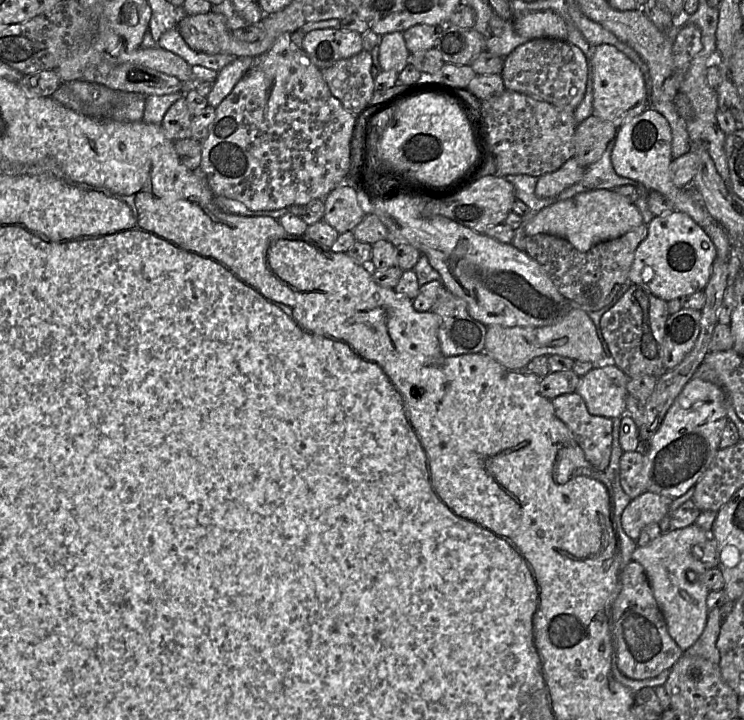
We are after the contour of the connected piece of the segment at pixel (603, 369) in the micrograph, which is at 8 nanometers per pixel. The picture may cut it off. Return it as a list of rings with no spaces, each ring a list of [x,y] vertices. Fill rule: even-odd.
[[[611,361],[599,365],[580,377],[580,383],[575,390],[584,400],[590,414],[606,418],[616,418],[626,415],[627,382],[630,378]]]

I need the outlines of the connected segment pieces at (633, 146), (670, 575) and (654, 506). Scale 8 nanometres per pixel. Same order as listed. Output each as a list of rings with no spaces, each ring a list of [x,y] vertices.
[[[648,107],[642,114],[624,123],[617,128],[614,141],[611,162],[617,175],[640,182],[649,191],[665,195],[675,210],[686,213],[700,227],[716,222],[705,207],[693,203],[689,195],[690,188],[680,189],[673,184],[670,175],[670,164],[673,161],[671,129],[665,118],[657,111]]]
[[[694,523],[685,528],[664,532],[648,545],[637,546],[631,557],[643,566],[654,598],[666,621],[668,633],[683,651],[697,641],[707,622],[709,590],[704,583],[706,568],[699,558],[699,549],[709,536],[708,532]]]
[[[645,491],[631,500],[621,516],[621,525],[625,533],[634,541],[641,531],[651,523],[659,523],[669,511],[672,499]]]

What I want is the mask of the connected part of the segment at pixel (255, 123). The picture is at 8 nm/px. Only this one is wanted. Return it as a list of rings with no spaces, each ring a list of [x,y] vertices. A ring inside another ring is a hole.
[[[280,35],[273,46],[264,54],[254,57],[248,72],[238,81],[233,90],[215,108],[215,118],[209,127],[207,137],[202,142],[200,173],[214,197],[226,197],[242,203],[249,210],[279,210],[292,205],[306,205],[315,199],[324,199],[333,189],[344,185],[350,168],[351,140],[356,125],[357,114],[346,110],[332,95],[323,79],[321,70],[316,67],[304,50],[296,46],[291,35]]]

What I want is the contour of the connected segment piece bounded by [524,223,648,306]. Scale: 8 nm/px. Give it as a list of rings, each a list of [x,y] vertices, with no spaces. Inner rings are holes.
[[[647,224],[621,237],[596,244],[587,252],[580,252],[565,239],[549,235],[526,235],[525,252],[548,274],[560,294],[580,305],[594,306],[604,301],[615,285],[629,282],[629,271],[639,244],[648,234]]]

